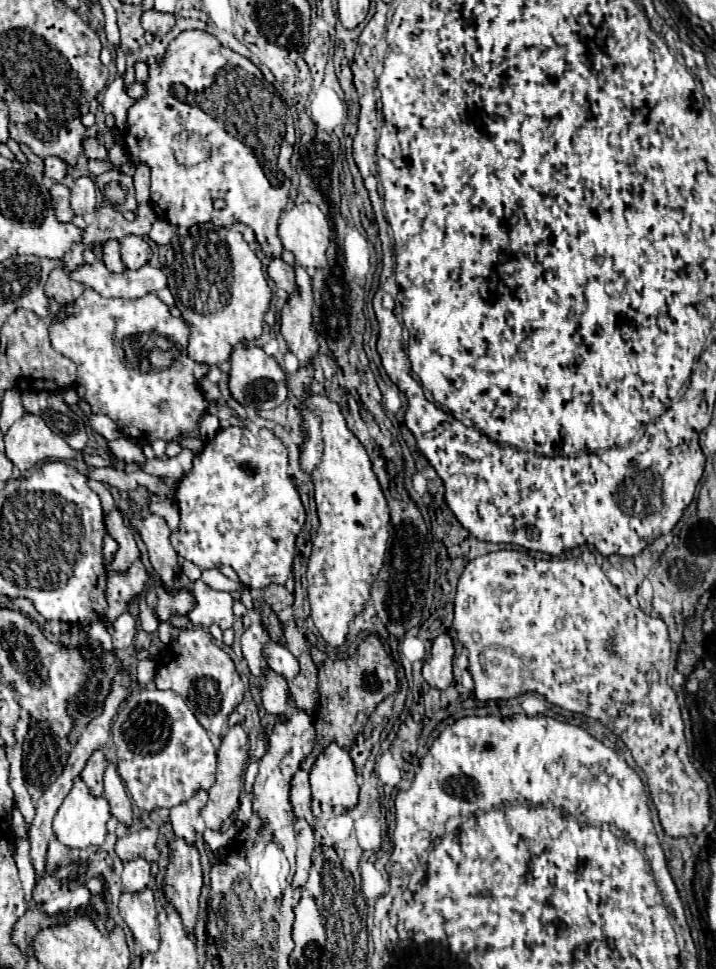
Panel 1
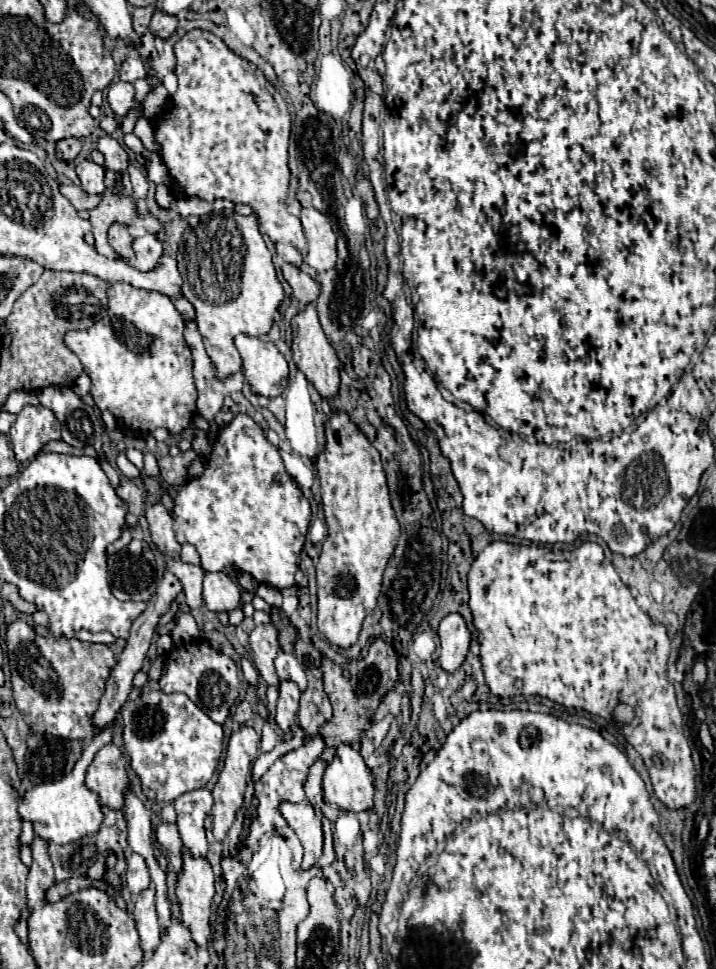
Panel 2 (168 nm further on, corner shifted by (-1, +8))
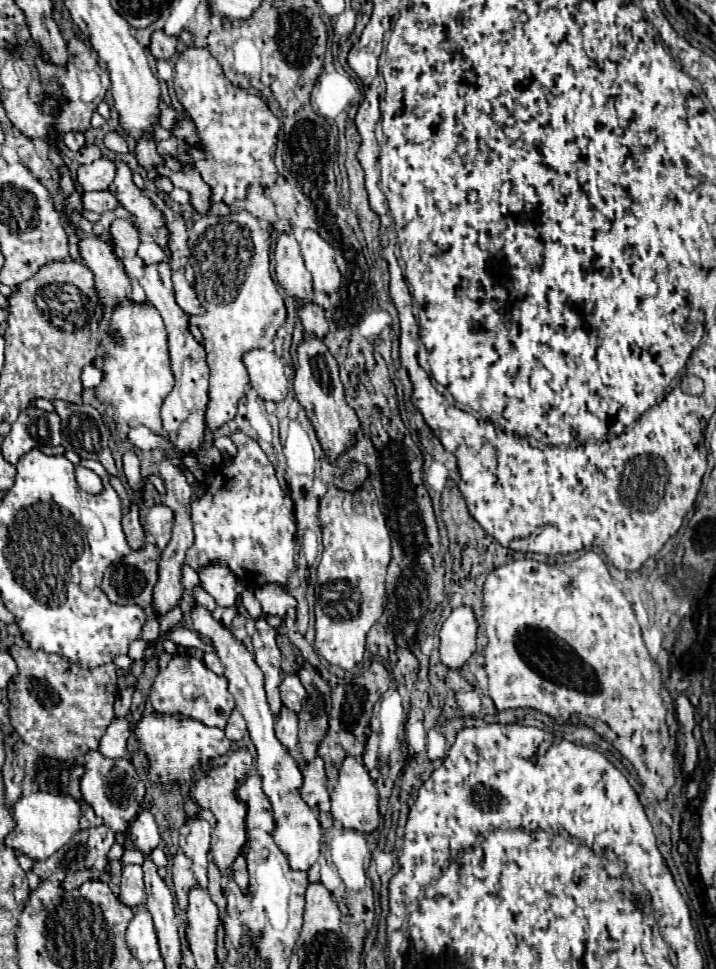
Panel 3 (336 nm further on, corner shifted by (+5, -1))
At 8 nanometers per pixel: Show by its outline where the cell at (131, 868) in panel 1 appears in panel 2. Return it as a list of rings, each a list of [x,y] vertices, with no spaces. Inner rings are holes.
[[[132,853],[128,857],[128,871],[126,871],[126,883],[128,889],[138,895],[140,891],[144,891],[150,885],[150,877],[148,877],[148,865],[144,861],[144,857],[140,857],[138,853]]]

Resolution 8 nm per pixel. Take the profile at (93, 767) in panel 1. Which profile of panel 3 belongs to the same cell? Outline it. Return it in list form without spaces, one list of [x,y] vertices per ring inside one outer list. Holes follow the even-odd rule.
[[[90,752],[84,756],[84,778],[82,778],[82,798],[94,808],[94,812],[104,818],[104,824],[116,834],[124,834],[138,816],[144,800],[144,782],[136,774],[136,768],[128,760],[110,760],[100,752]]]

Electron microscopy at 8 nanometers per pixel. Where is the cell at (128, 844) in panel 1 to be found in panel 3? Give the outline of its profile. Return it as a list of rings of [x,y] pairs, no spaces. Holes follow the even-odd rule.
[[[178,852],[174,856],[172,878],[174,878],[174,892],[176,892],[178,906],[180,906],[180,910],[186,910],[186,906],[188,906],[188,892],[196,886],[196,878],[192,876],[190,860],[182,852]]]

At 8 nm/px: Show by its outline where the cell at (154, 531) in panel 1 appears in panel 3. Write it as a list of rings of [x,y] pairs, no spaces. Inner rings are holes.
[[[164,504],[152,506],[152,508],[146,512],[146,518],[142,520],[144,530],[150,532],[150,534],[156,538],[158,550],[164,550],[166,544],[170,542],[172,524],[174,524],[174,512],[172,512],[168,506],[164,506]]]

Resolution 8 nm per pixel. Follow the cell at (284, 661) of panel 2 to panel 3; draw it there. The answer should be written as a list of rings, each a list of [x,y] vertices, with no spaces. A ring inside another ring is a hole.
[[[284,676],[282,684],[280,684],[280,694],[282,694],[284,706],[298,714],[300,712],[300,702],[306,696],[306,690],[304,690],[300,678],[298,676]]]

